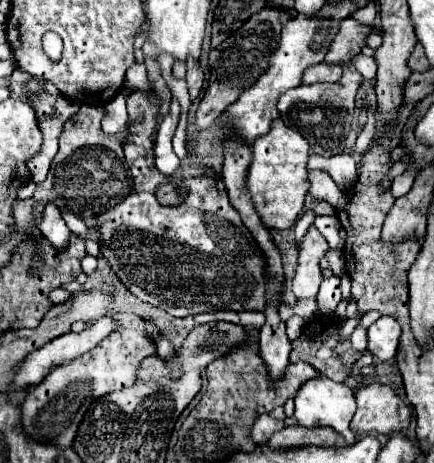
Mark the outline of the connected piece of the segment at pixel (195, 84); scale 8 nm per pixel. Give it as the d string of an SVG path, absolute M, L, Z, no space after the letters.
M188 61L188 73L186 73L186 83L188 83L188 95L194 101L202 89L202 71L194 61Z

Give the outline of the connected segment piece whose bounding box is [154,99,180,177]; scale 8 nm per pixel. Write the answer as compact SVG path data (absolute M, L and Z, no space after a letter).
M172 99L172 105L170 105L170 113L166 115L166 119L162 121L160 129L158 129L158 137L156 137L156 147L154 147L154 153L156 153L156 167L162 175L170 177L180 161L176 157L176 153L172 151L172 137L174 137L174 131L176 131L176 125L178 125L178 115L180 115L180 105L176 99Z

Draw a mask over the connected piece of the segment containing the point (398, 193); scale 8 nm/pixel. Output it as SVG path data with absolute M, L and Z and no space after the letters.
M416 171L404 172L403 174L397 176L391 185L391 193L394 199L397 199L405 194L407 194L416 178Z

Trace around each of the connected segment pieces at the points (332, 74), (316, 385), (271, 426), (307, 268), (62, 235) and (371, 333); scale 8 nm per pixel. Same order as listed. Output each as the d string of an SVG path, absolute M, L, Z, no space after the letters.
M318 63L314 67L310 67L308 71L304 71L304 85L312 85L312 83L324 83L324 81L338 81L342 75L342 67L340 65L328 65L328 63Z
M316 377L302 385L302 389L296 393L294 401L296 401L294 417L300 425L304 425L304 427L318 427L318 425L332 427L346 439L348 445L352 445L356 441L356 435L350 431L350 419L356 411L356 401L354 401L354 393L348 385L336 383L328 377Z
M262 413L252 427L252 439L256 441L256 445L264 445L282 427L284 427L284 421L276 421L268 413Z
M310 225L304 241L300 243L298 267L292 280L292 291L296 298L316 298L323 280L320 259L328 251L328 243L320 231Z
M50 203L46 205L44 215L42 215L42 221L38 223L38 229L40 229L42 235L50 241L52 247L56 247L56 249L66 249L66 247L68 247L72 233L70 233L70 229L66 227L66 223L64 223L58 207L54 207L54 205L50 205Z
M380 317L368 327L368 351L380 361L388 361L396 355L400 341L400 325L394 317Z

